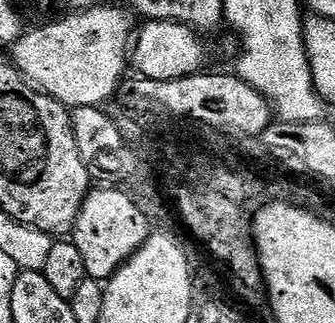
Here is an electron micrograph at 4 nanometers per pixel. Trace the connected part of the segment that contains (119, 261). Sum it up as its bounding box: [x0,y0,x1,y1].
[72,190,152,281]

